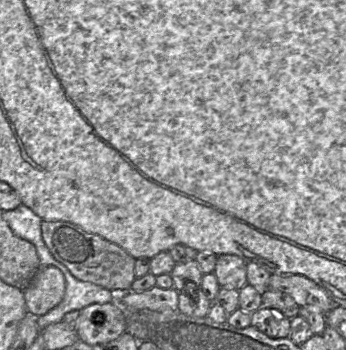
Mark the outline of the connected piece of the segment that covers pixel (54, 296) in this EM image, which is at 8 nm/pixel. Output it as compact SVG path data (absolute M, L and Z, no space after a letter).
M42 267L23 291L28 313L35 317L47 314L63 300L65 289L65 279L59 269Z

